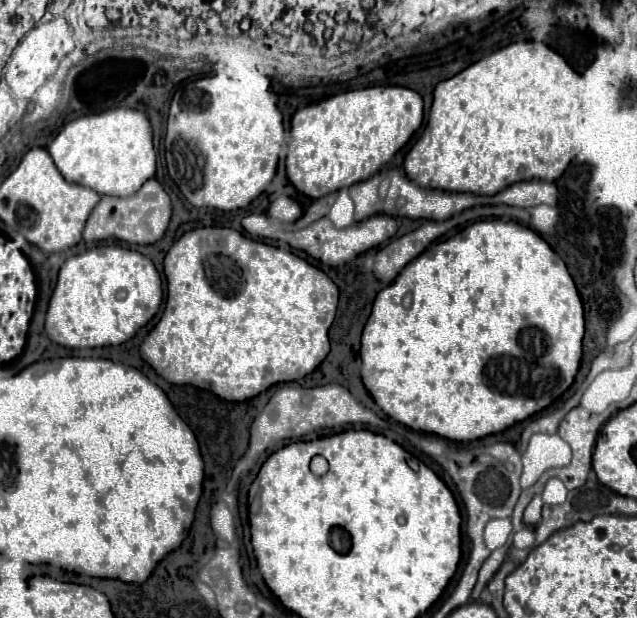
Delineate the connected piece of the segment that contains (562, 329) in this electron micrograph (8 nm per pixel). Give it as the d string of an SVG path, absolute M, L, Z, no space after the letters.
M481 220L475 222L453 238L445 242L431 244L421 256L411 260L395 278L393 284L383 288L375 302L373 312L363 328L361 336L361 378L369 394L373 396L375 404L395 422L405 424L411 430L437 434L447 440L455 442L471 442L485 438L489 434L497 434L513 426L515 422L523 422L533 414L549 408L561 394L573 384L575 374L581 362L581 342L585 334L585 320L583 320L583 304L579 292L573 284L573 278L561 258L549 248L549 244L531 228L513 222L513 220Z

